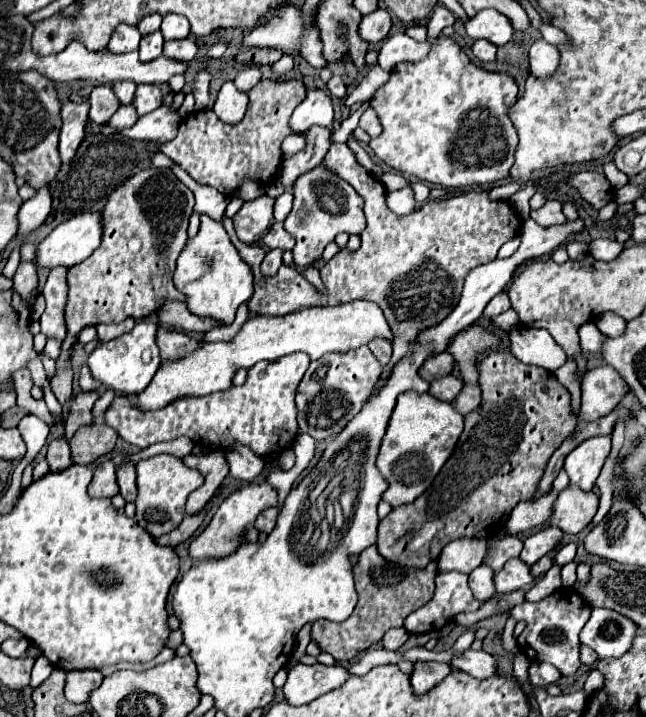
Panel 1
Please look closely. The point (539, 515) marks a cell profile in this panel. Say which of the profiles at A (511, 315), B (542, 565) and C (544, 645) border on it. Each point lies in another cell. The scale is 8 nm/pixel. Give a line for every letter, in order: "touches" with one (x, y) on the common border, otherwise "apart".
A: apart
B: apart
C: apart

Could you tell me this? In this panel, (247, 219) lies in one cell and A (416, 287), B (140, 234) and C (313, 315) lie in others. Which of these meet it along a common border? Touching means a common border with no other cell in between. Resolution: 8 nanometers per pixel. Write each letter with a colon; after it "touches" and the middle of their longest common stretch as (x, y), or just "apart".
A: touches (237, 234)
B: apart
C: apart

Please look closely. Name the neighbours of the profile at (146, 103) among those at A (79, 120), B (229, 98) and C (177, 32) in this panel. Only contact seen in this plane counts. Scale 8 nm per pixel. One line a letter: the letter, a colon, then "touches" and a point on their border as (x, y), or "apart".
A: apart
B: apart
C: apart

